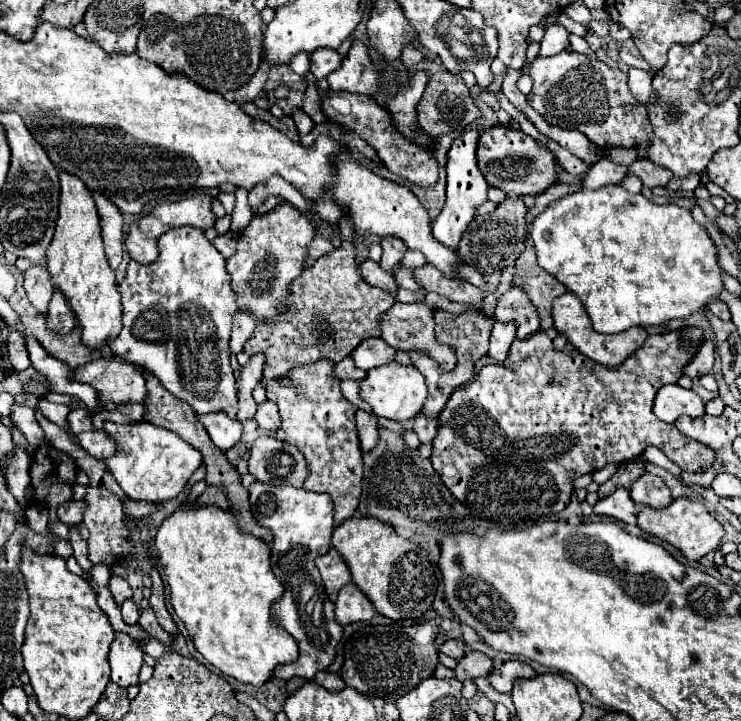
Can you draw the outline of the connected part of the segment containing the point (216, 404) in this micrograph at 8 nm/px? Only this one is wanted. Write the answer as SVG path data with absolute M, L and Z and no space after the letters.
M178 227L178 229L170 229L166 231L160 239L158 239L158 261L150 263L150 265L140 265L136 261L130 259L128 263L128 271L126 271L126 277L124 281L120 283L118 291L122 295L122 331L112 337L108 341L108 349L120 357L124 357L126 361L130 363L136 363L140 365L142 369L150 371L154 377L160 379L160 383L180 401L186 401L194 411L198 413L212 413L212 411L224 411L228 413L232 419L236 419L236 411L238 411L238 397L236 397L236 383L234 383L234 375L232 375L232 369L230 369L230 351L228 351L228 341L230 341L230 329L232 329L232 321L234 321L234 315L238 313L238 307L236 307L236 297L234 297L234 291L230 289L230 275L226 273L226 261L224 257L218 253L218 249L206 239L204 231L202 229L196 229L196 227Z

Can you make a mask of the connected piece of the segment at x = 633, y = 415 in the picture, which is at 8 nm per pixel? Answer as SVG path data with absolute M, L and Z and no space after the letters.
M552 327L548 330L537 331L527 338L527 340L519 341L515 339L511 345L508 358L504 363L495 363L494 359L489 356L481 358L475 363L474 379L470 383L458 387L450 395L450 399L448 399L446 407L442 409L442 413L438 415L438 435L432 441L432 457L430 457L432 467L442 477L442 481L450 489L450 493L458 501L462 501L464 507L474 517L492 521L492 523L496 523L496 525L500 525L504 529L526 529L530 525L536 525L536 523L544 521L546 517L556 515L562 509L566 509L566 505L570 503L570 497L572 497L572 481L576 477L582 477L586 473L594 473L594 471L602 469L608 463L624 463L624 461L638 459L648 445L656 445L658 449L662 449L670 461L674 461L682 471L688 471L688 473L702 473L702 471L706 471L714 463L714 449L710 449L708 445L702 445L702 443L698 443L698 441L694 441L690 437L684 437L676 429L676 425L662 423L662 421L658 421L652 415L652 397L656 397L656 393L658 393L660 387L664 387L668 383L676 383L682 377L682 369L684 369L686 361L690 361L690 357L694 355L694 349L698 349L698 345L702 343L702 331L698 327L684 327L684 329L668 331L668 333L662 333L662 335L648 335L648 339L644 341L644 345L636 353L632 353L618 367L596 365L594 361L590 361L588 357L584 357L582 353L578 353L574 347L566 345L565 340L566 337Z

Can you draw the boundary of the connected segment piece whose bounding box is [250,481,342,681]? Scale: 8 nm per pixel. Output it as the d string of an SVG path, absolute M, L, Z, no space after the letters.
M256 481L250 487L250 505L254 519L270 527L274 533L272 543L272 569L284 585L284 607L274 607L274 615L280 625L296 639L300 655L290 665L278 665L272 679L306 677L314 679L318 671L324 671L336 655L336 645L342 637L342 625L334 619L334 603L326 597L318 567L314 559L330 551L330 539L334 529L334 503L326 493L314 493L296 489L292 485L266 485Z

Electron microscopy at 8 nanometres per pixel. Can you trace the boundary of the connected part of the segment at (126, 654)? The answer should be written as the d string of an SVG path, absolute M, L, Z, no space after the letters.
M118 633L110 647L108 661L112 667L112 681L126 689L138 683L138 673L144 663L144 651L136 639Z

